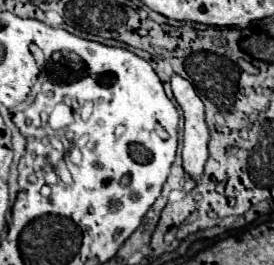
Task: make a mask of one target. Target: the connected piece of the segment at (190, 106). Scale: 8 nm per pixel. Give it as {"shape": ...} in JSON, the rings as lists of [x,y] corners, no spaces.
{"shape":[[[172,74],[170,86],[176,102],[184,112],[184,146],[182,146],[182,168],[192,180],[204,176],[204,164],[208,160],[210,130],[204,120],[204,104],[198,98],[194,86],[180,74]]]}

